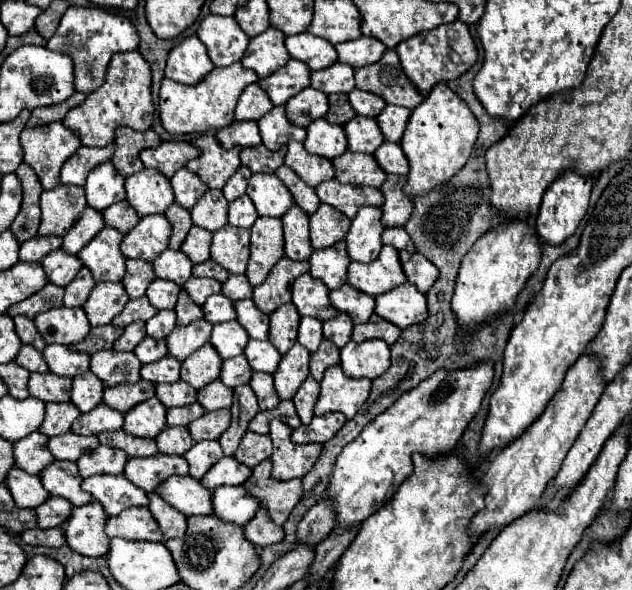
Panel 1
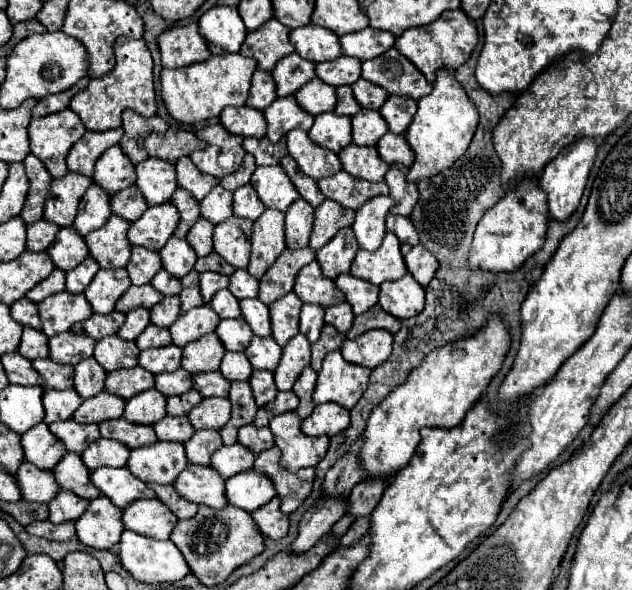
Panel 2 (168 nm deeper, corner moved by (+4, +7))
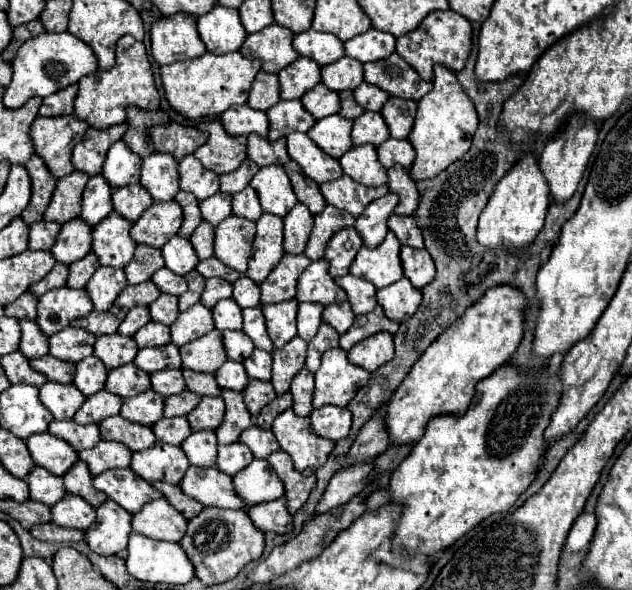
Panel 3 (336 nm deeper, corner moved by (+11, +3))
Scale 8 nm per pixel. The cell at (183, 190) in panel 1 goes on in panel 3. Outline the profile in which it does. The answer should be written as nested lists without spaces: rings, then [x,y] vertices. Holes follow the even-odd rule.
[[[184,156],[178,162],[178,172],[180,172],[180,190],[192,192],[198,200],[206,200],[220,188],[218,174],[206,170],[194,156]]]

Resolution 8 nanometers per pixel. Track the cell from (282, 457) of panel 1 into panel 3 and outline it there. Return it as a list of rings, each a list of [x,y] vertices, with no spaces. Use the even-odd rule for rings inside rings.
[[[292,410],[282,412],[274,420],[272,434],[276,436],[280,448],[292,456],[298,472],[306,468],[320,468],[334,448],[332,440],[324,440],[310,432],[308,418],[296,416]]]

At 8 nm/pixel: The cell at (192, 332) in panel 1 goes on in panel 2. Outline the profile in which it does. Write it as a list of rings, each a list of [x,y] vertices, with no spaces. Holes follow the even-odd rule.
[[[203,304],[203,306],[191,308],[189,312],[181,314],[177,318],[177,322],[171,324],[169,332],[173,336],[173,344],[183,348],[185,344],[201,338],[203,334],[215,332],[219,322],[221,322],[221,318],[215,314],[215,310],[207,304]]]

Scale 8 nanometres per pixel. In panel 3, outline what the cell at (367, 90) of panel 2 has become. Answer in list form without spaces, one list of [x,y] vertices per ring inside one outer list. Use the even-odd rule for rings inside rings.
[[[362,82],[356,90],[354,90],[354,98],[356,102],[364,108],[364,110],[370,110],[370,112],[380,112],[380,108],[384,106],[384,102],[390,98],[384,90],[368,84],[368,82]]]

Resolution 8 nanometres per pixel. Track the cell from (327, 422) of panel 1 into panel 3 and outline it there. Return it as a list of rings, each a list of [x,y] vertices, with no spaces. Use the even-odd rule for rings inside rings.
[[[322,406],[312,410],[310,414],[310,428],[316,436],[328,438],[328,440],[342,440],[348,436],[352,424],[352,416],[348,408],[338,406]]]

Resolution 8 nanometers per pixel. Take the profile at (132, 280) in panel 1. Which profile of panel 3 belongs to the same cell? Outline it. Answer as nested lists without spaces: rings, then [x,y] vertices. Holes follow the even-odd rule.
[[[140,244],[140,246],[136,246],[134,260],[130,264],[126,264],[124,274],[128,278],[128,284],[142,284],[142,282],[150,280],[150,276],[162,266],[164,266],[164,258],[160,256],[160,250]]]

